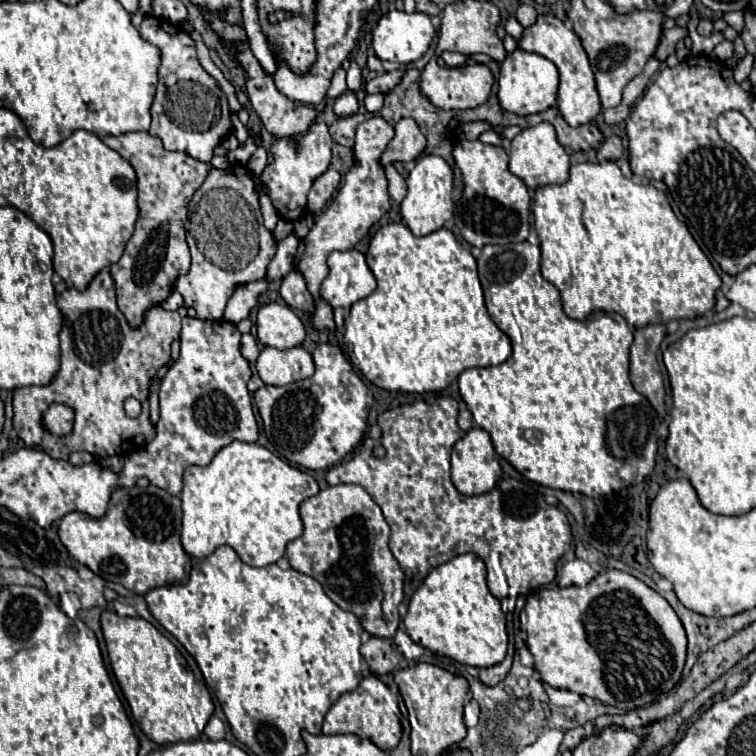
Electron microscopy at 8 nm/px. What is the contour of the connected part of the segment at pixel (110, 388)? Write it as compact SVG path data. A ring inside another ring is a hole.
M101 270L85 290L67 288L59 298L57 306L63 312L63 328L61 328L61 364L59 372L45 386L23 386L13 392L13 428L27 448L39 448L53 458L69 458L71 452L85 450L93 456L121 456L133 448L147 446L155 436L155 426L149 418L149 402L147 402L147 384L149 378L157 374L157 370L171 360L171 342L181 332L181 316L177 312L167 312L161 306L153 306L145 312L145 320L141 326L131 328L115 302L115 286L109 270ZM125 398L137 398L143 406L137 418L127 418L123 412ZM51 404L65 404L75 412L73 430L69 436L55 436L43 424L43 414Z

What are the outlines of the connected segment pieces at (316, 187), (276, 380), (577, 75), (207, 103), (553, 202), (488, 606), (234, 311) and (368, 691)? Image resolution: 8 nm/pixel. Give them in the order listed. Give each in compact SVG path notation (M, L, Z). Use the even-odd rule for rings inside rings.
M329 168L327 172L323 172L323 174L313 182L313 186L311 186L311 190L309 190L309 204L307 204L307 208L309 208L313 214L317 214L317 212L321 212L321 210L325 208L325 204L331 200L333 192L335 192L337 186L339 186L339 180L341 180L341 174L339 174L337 170L333 170L333 168Z
M267 346L261 350L255 368L261 380L271 386L287 386L291 382L305 380L315 372L311 354L301 346L289 350L277 350Z
M539 14L535 24L523 30L519 40L519 48L525 52L535 52L547 60L551 60L559 70L559 92L557 92L557 108L561 110L563 118L571 126L581 126L591 122L601 112L599 94L595 88L593 70L589 66L589 58L579 42L579 36L569 30L557 16L553 14Z
M145 16L139 26L139 34L161 50L159 84L151 106L153 122L149 134L161 138L167 150L181 150L201 162L209 162L215 146L233 130L225 94L217 80L199 64L195 42L185 30L169 24L167 20L157 20L157 16Z
M613 162L573 164L569 174L571 174L569 180L561 186L545 186L545 188L541 188L541 192L537 188L535 202L533 202L533 224L535 224L535 228L539 232L539 240L541 240L541 274L543 274L545 280L549 280L559 290L563 310L569 318L585 320L593 310L605 310L605 312L619 312L635 328L645 328L647 324L657 324L657 322L667 324L669 320L695 318L695 316L701 316L701 314L705 314L707 310L711 310L715 306L715 292L721 288L721 278L715 272L709 258L699 248L699 244L689 234L687 226L683 222L679 222L679 218L673 214L673 210L671 210L671 206L665 198L665 192L657 190L655 186L635 184L633 180L625 178L621 174L619 166L613 164Z
M461 554L433 568L421 588L409 600L405 630L411 640L439 656L469 666L495 666L507 652L505 614L499 600L485 584L485 564L477 554Z
M267 278L263 280L257 280L253 284L243 284L235 290L235 294L229 298L227 302L227 308L225 308L225 314L223 318L231 324L239 324L243 318L249 316L251 308L257 306L257 298L259 294L263 294L267 290Z
M375 674L361 680L361 694L357 690L345 692L325 714L323 734L357 734L359 738L371 740L381 750L391 750L401 740L401 712L397 697Z

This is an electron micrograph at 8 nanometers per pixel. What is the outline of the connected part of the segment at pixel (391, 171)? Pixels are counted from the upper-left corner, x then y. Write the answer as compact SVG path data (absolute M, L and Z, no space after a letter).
M387 166L385 174L387 174L387 180L389 180L389 196L395 202L401 202L407 194L407 182L403 180L403 176L393 166Z

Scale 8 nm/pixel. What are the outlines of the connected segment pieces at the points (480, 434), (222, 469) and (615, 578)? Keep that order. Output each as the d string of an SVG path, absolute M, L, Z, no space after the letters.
M471 428L451 452L451 478L465 496L491 492L501 480L501 466L491 438L483 428Z
M231 442L229 446L221 448L207 466L203 468L189 466L185 470L181 492L183 513L181 544L185 552L195 558L205 558L215 548L227 544L249 566L275 564L285 554L287 544L299 538L303 532L303 524L299 518L301 502L315 496L317 492L319 492L319 486L313 480L313 476L301 472L299 468L289 466L285 460L271 454L267 448L259 444Z
M607 570L597 574L587 586L541 588L529 594L520 613L520 628L527 633L527 646L535 658L541 680L553 688L591 696L619 710L635 710L651 704L661 694L675 688L681 678L687 650L687 636L681 620L669 602L639 578Z

